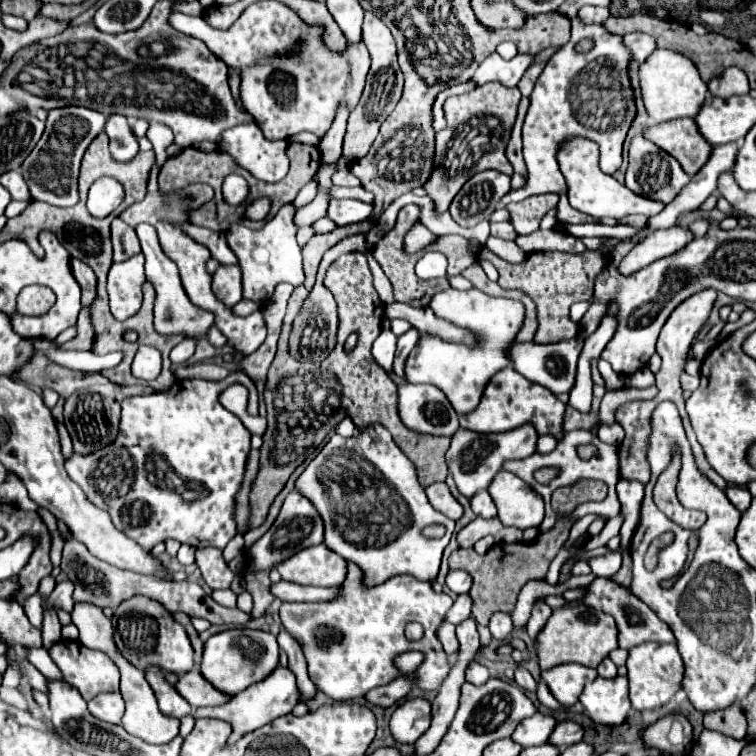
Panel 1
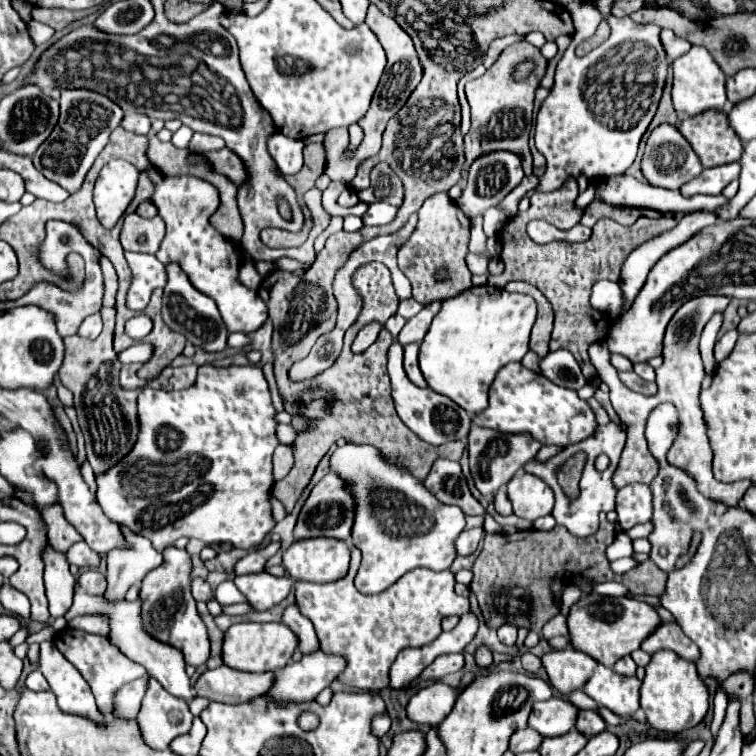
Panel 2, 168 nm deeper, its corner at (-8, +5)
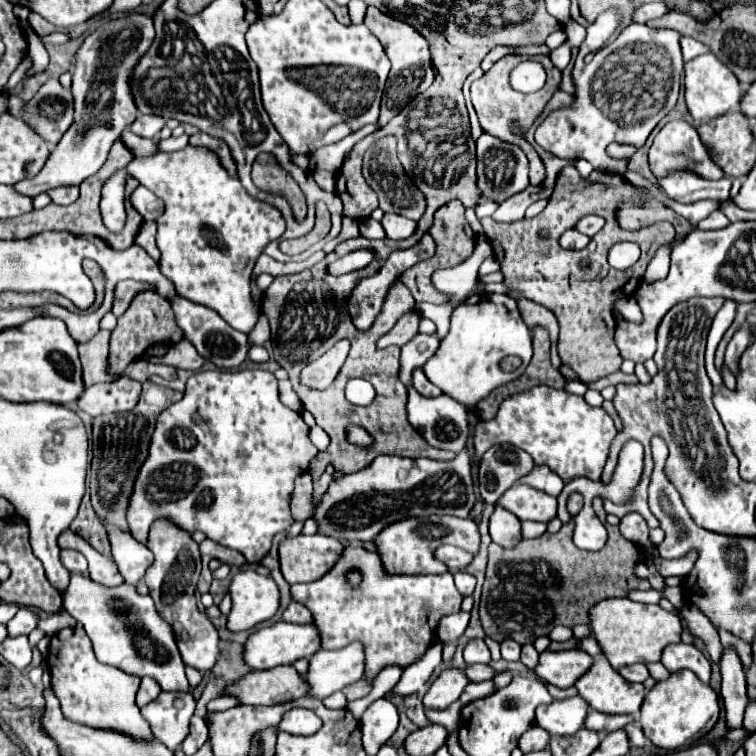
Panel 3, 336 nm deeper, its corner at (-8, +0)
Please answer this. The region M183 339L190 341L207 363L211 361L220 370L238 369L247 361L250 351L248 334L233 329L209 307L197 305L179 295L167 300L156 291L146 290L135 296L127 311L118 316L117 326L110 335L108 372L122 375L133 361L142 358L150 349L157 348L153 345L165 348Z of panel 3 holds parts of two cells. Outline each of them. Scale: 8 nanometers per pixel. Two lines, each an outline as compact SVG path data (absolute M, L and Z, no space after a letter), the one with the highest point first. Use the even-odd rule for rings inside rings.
M146 290L134 297L133 302L123 315L118 316L118 323L110 335L108 352L108 372L112 375L122 375L128 365L142 358L145 352L157 348L153 345L174 345L184 339L181 328L177 326L170 300L161 297L158 292Z
M179 295L170 299L170 302L177 326L181 328L184 339L190 341L190 344L206 359L207 363L211 361L220 370L236 370L247 361L250 351L248 334L233 329L218 313L213 312L209 307L197 305L197 303L179 297Z

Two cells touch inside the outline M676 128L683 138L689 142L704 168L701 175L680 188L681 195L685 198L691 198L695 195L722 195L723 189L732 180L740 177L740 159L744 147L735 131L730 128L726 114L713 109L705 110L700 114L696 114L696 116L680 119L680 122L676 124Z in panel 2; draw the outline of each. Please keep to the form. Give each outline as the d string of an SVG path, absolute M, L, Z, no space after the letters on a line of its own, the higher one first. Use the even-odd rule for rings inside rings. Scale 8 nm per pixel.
M709 109L680 119L676 128L689 142L704 169L741 159L744 144L721 111Z
M732 161L713 168L704 169L701 175L680 188L681 195L691 198L695 195L722 195L722 191L732 180L740 177L740 161Z

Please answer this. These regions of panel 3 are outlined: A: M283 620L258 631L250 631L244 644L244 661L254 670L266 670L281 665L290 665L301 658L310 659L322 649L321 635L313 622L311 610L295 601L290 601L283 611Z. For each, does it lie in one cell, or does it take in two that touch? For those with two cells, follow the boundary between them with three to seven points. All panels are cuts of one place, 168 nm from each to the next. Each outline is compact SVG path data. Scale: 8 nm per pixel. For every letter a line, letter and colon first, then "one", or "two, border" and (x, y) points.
A: two, border (283, 620), (298, 624), (312, 622)

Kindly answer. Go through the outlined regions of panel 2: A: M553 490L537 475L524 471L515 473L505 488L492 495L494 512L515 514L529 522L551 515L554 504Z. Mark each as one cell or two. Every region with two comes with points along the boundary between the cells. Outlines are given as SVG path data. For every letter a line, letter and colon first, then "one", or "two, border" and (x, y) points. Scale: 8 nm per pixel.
A: two, border (505, 488), (506, 495), (511, 503), (512, 513)

